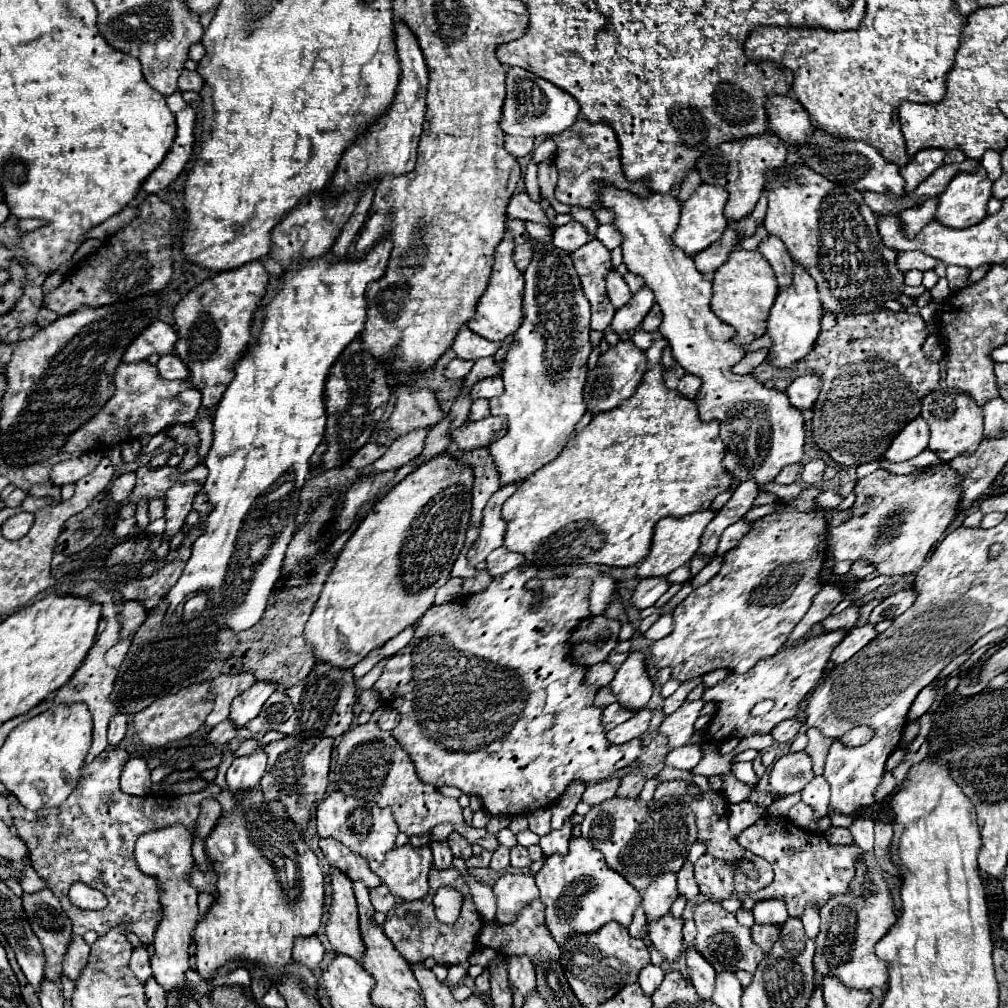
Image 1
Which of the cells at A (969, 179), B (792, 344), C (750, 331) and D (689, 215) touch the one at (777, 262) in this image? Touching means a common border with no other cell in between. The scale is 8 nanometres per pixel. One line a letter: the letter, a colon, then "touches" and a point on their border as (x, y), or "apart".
A: apart
B: touches (791, 280)
C: touches (771, 268)
D: apart

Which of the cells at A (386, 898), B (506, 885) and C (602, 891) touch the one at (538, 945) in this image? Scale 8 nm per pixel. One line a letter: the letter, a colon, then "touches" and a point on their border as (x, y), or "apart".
A: apart
B: touches (517, 916)
C: touches (546, 925)

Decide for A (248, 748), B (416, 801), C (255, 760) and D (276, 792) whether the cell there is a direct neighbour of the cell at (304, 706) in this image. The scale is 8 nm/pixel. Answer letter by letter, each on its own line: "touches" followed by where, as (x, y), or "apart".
A: apart
B: touches (349, 729)
C: apart
D: touches (320, 741)

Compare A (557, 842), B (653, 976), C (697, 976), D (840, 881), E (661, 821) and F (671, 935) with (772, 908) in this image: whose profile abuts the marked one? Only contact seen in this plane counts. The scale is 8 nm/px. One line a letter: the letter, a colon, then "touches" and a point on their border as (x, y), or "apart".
A: apart
B: apart
C: apart
D: touches (779, 901)
E: apart
F: apart

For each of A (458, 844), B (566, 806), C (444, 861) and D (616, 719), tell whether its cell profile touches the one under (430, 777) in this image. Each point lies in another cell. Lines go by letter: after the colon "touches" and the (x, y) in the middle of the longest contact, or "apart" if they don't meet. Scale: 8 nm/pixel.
A: apart
B: touches (566, 789)
C: apart
D: touches (601, 721)

